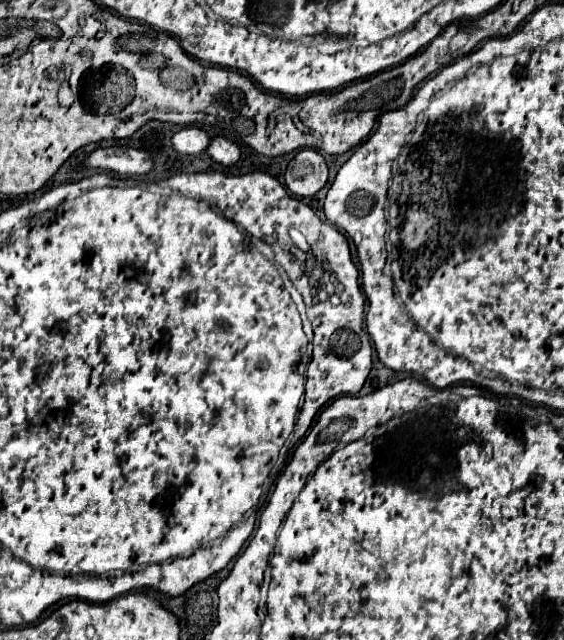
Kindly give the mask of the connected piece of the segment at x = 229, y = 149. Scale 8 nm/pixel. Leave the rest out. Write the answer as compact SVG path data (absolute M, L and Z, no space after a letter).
M221 135L211 139L211 143L207 147L207 153L209 153L209 157L213 161L221 163L223 167L233 167L239 161L239 157L241 157L239 145L229 141L229 139L225 139L225 137L221 137Z

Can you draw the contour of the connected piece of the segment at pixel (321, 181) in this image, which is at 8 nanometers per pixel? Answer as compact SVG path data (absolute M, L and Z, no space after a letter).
M301 149L287 165L285 185L295 197L311 197L327 183L327 165L319 151Z

